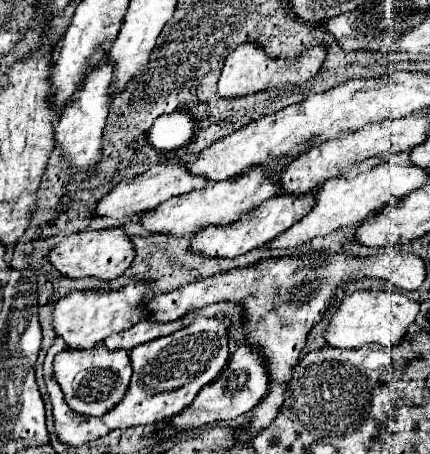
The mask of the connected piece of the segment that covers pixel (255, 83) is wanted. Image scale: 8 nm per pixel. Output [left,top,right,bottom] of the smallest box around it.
[219,42,327,98]

